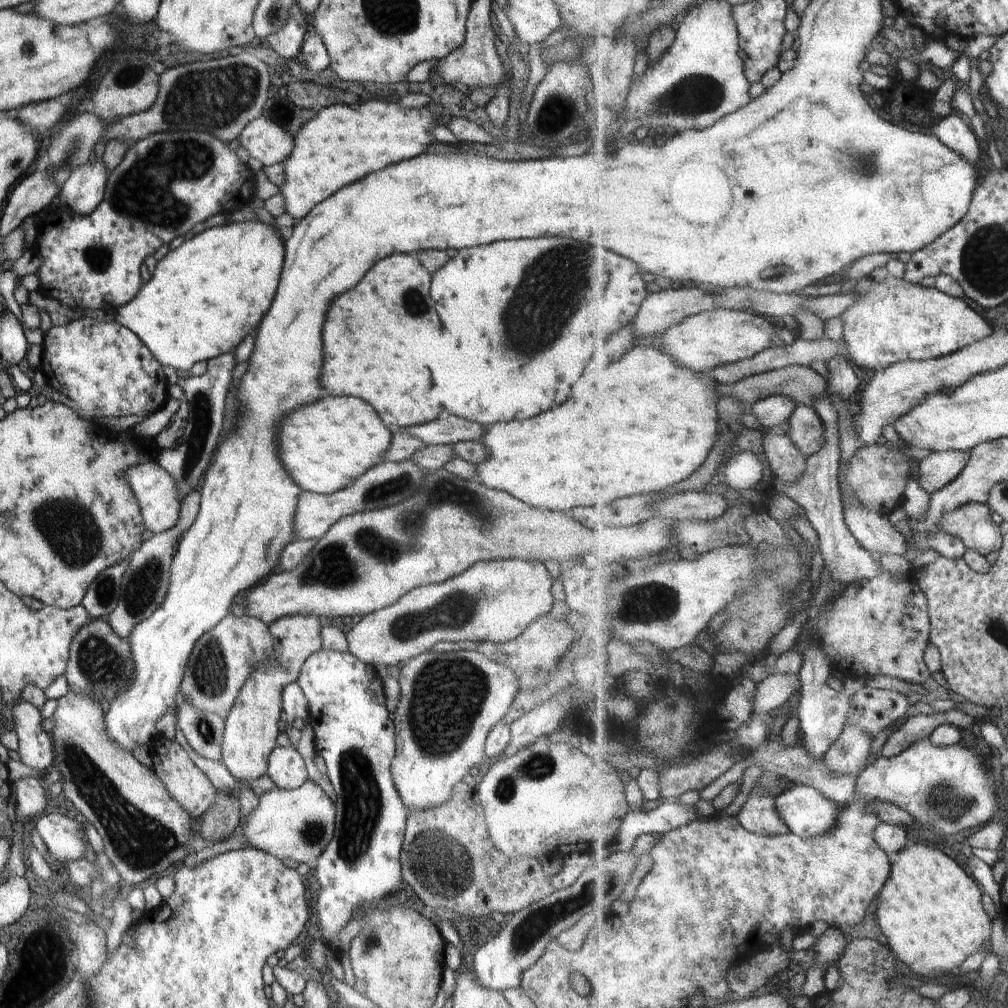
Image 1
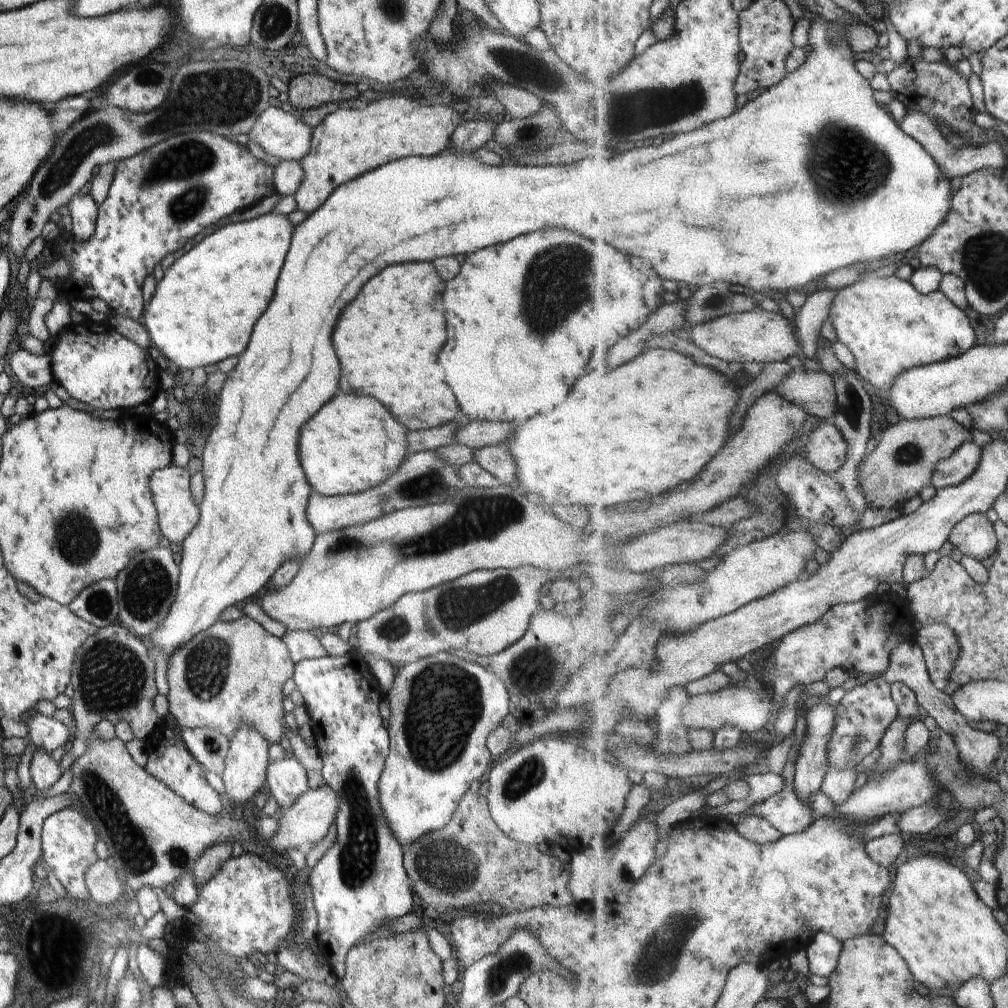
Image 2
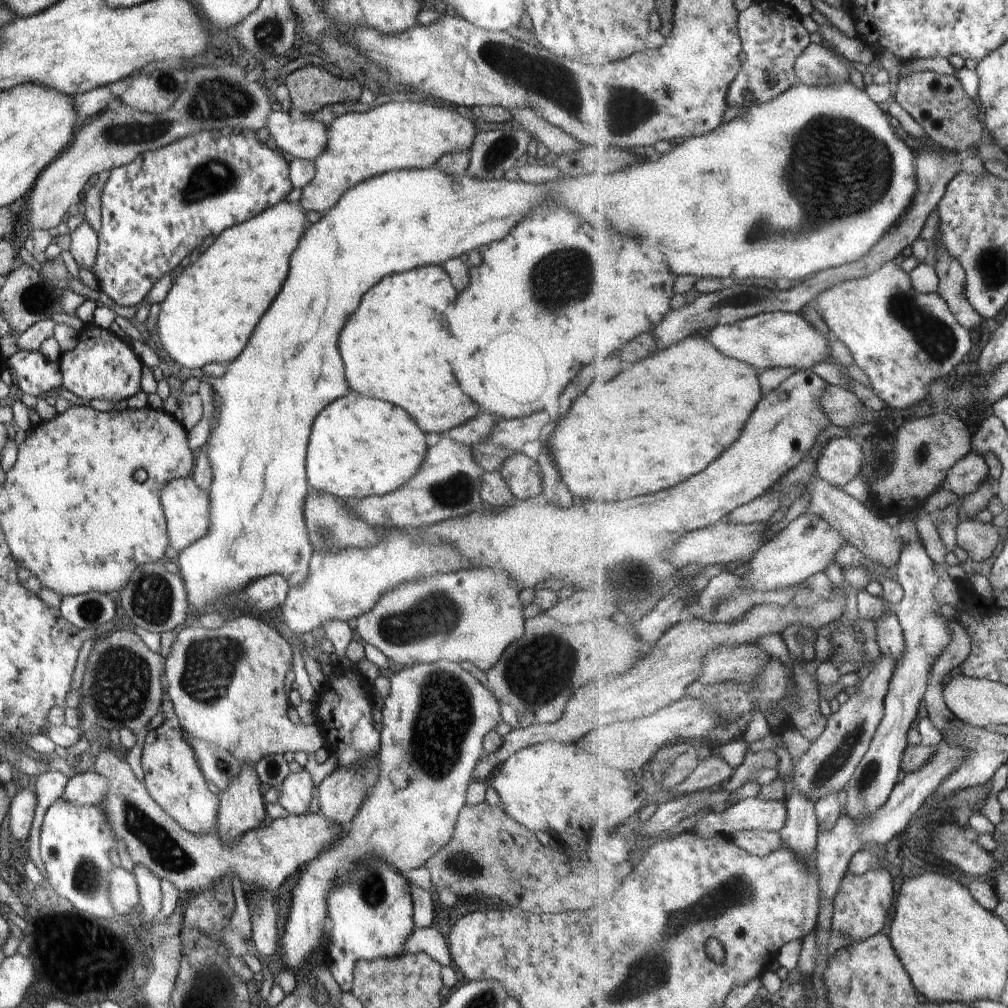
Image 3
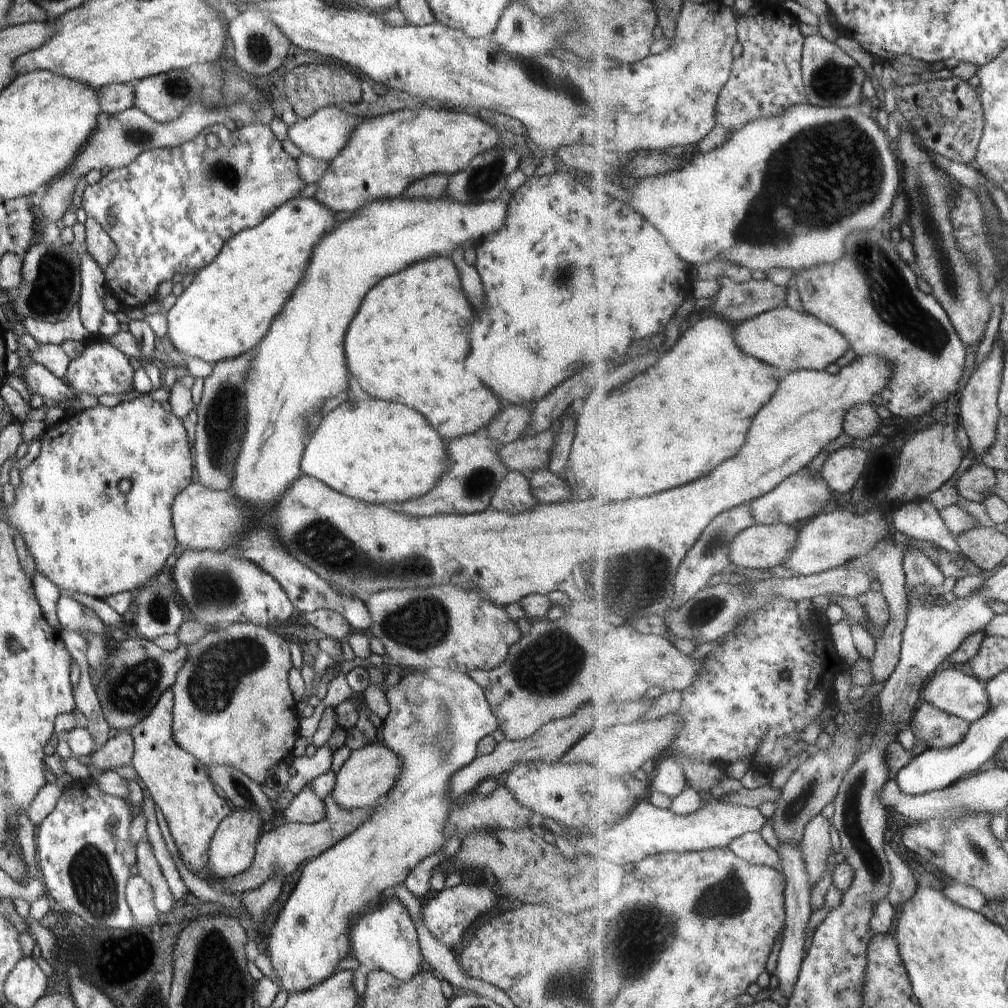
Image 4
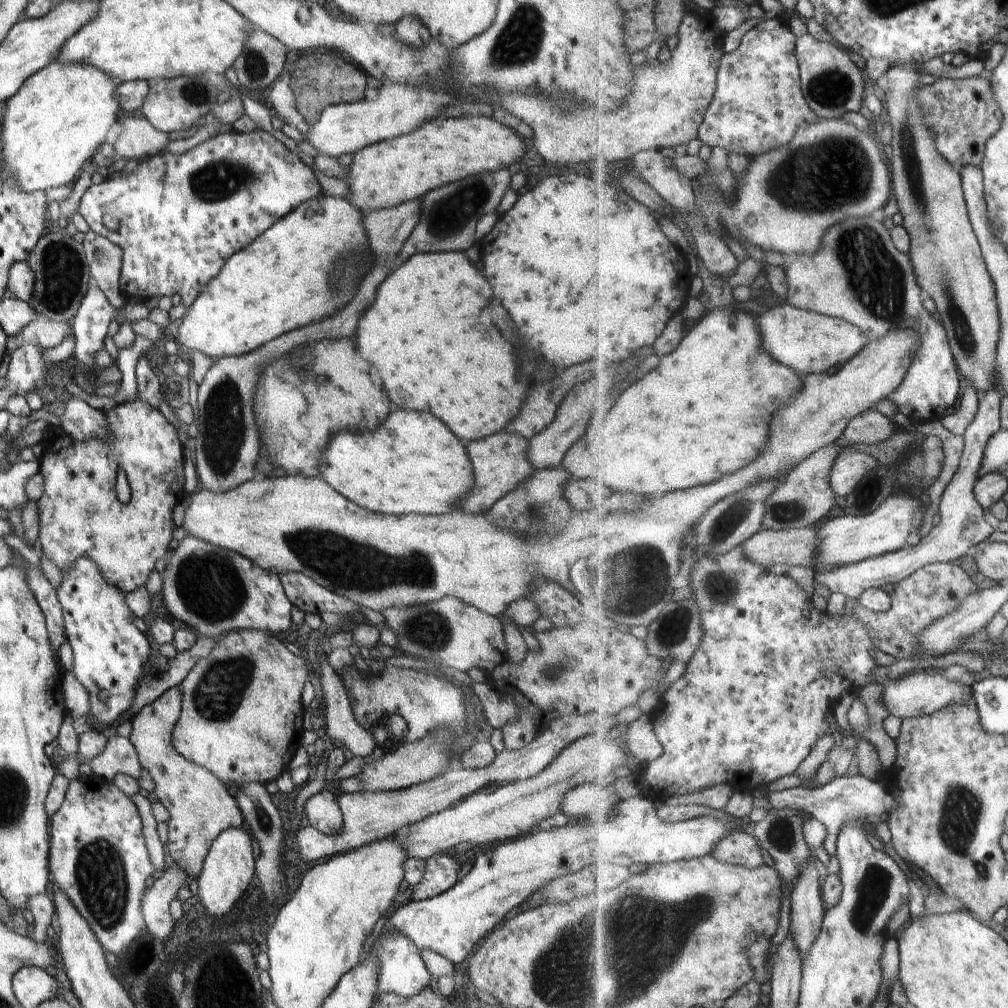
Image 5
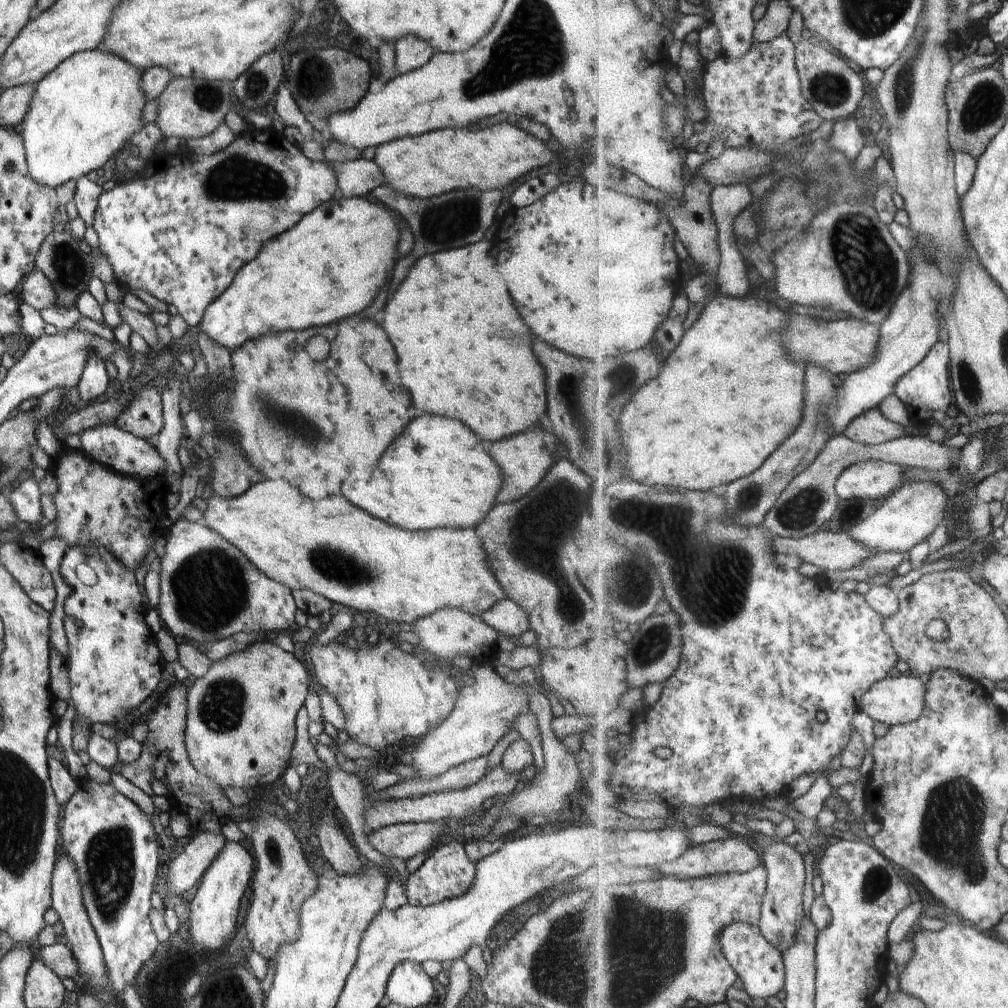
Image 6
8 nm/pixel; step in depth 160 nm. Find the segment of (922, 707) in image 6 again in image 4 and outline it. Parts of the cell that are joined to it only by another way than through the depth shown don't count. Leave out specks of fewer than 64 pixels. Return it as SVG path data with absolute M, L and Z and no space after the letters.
M951 666L943 667L924 686L924 703L975 723L987 715L991 697L987 684Z

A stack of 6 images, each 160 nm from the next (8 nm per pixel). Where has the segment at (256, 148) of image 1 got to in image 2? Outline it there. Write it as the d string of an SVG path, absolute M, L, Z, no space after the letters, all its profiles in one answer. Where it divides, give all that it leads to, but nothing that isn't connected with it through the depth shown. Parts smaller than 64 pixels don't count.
M270 105L260 113L250 131L266 154L284 161L302 160L311 147L313 128L300 122L296 116Z

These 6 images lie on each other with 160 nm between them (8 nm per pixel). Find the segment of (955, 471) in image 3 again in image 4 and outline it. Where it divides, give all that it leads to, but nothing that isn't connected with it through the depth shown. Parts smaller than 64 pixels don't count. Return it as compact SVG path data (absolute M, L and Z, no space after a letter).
M978 462L964 472L958 486L962 497L984 504L990 495L995 494L998 478L994 469Z

